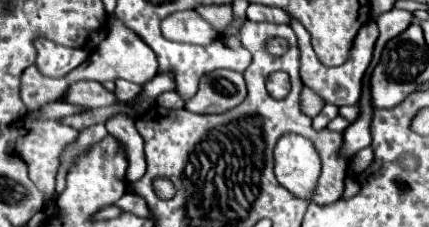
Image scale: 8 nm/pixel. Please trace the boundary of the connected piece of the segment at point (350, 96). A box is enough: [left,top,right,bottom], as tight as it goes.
[290,19,378,107]

